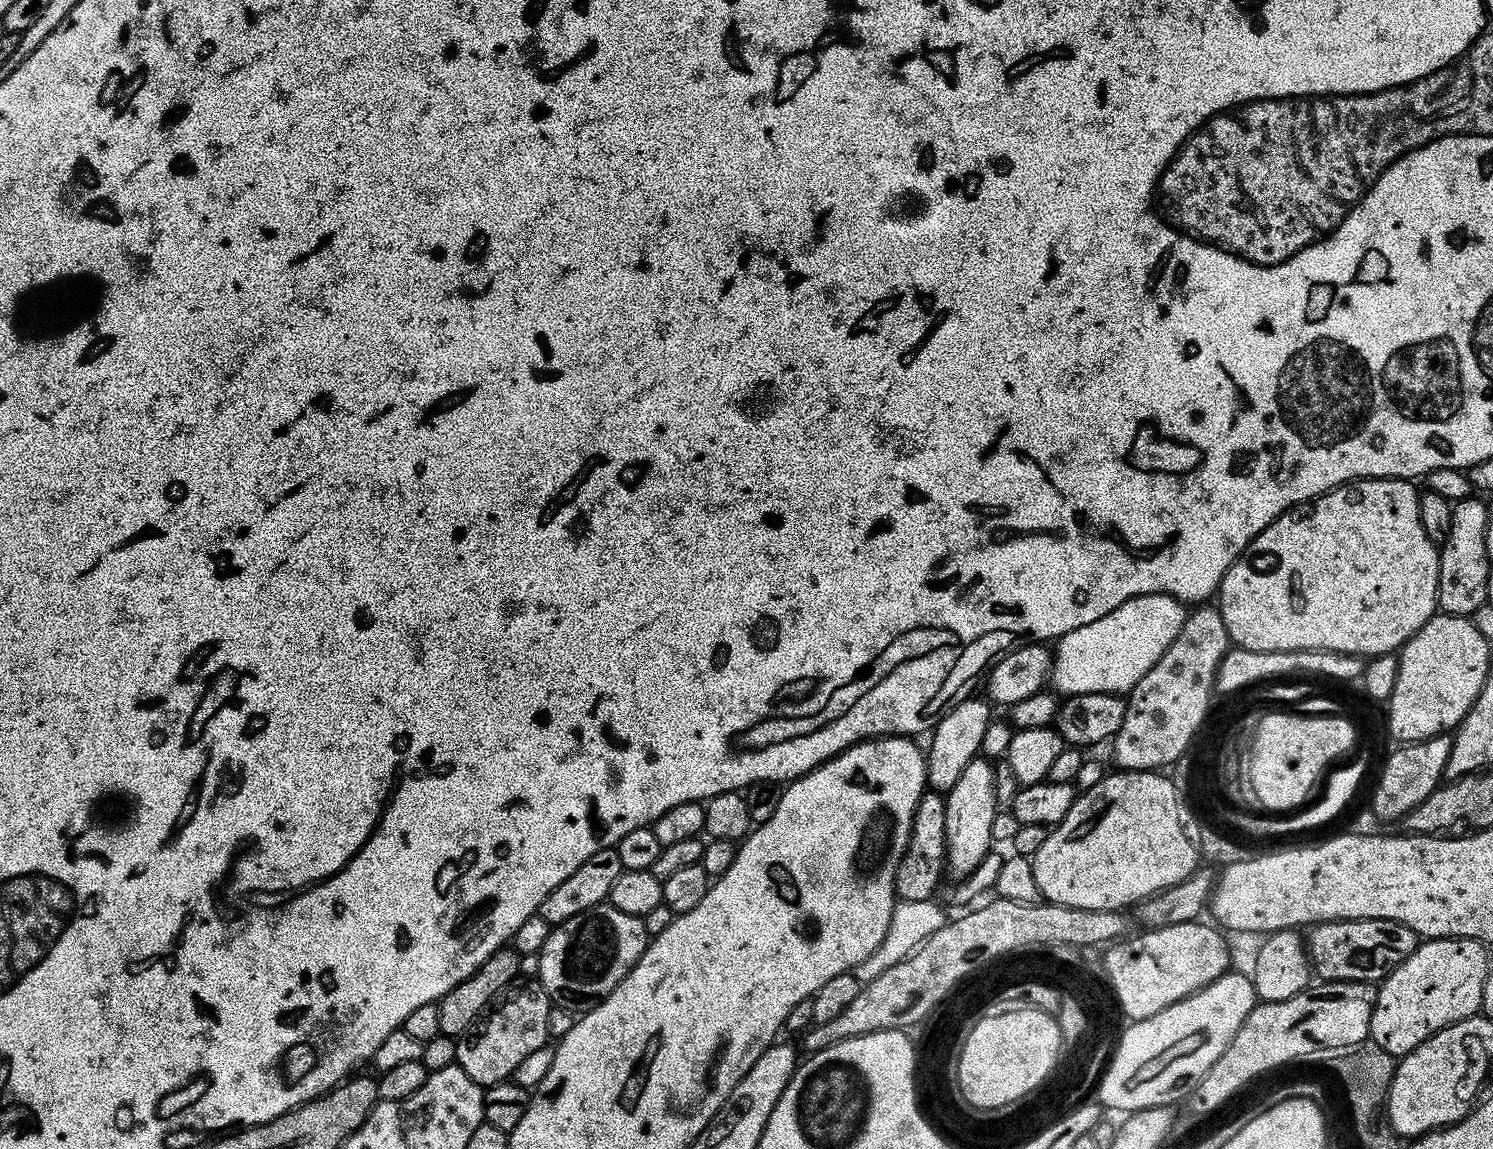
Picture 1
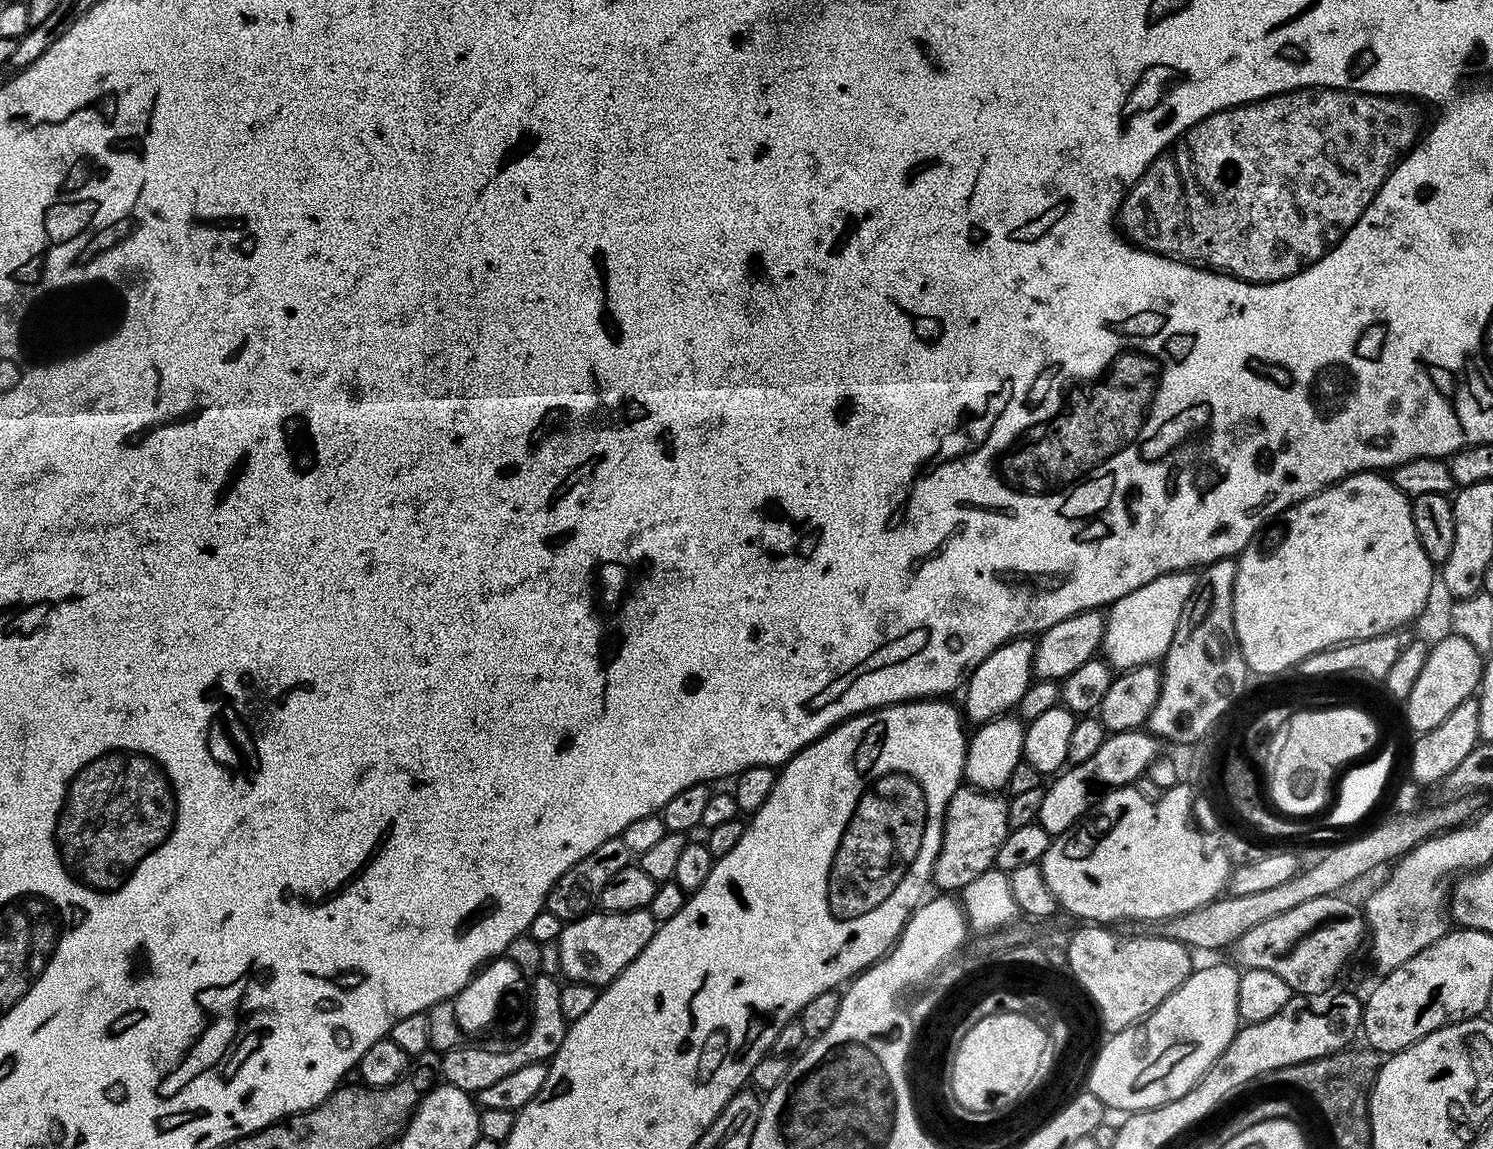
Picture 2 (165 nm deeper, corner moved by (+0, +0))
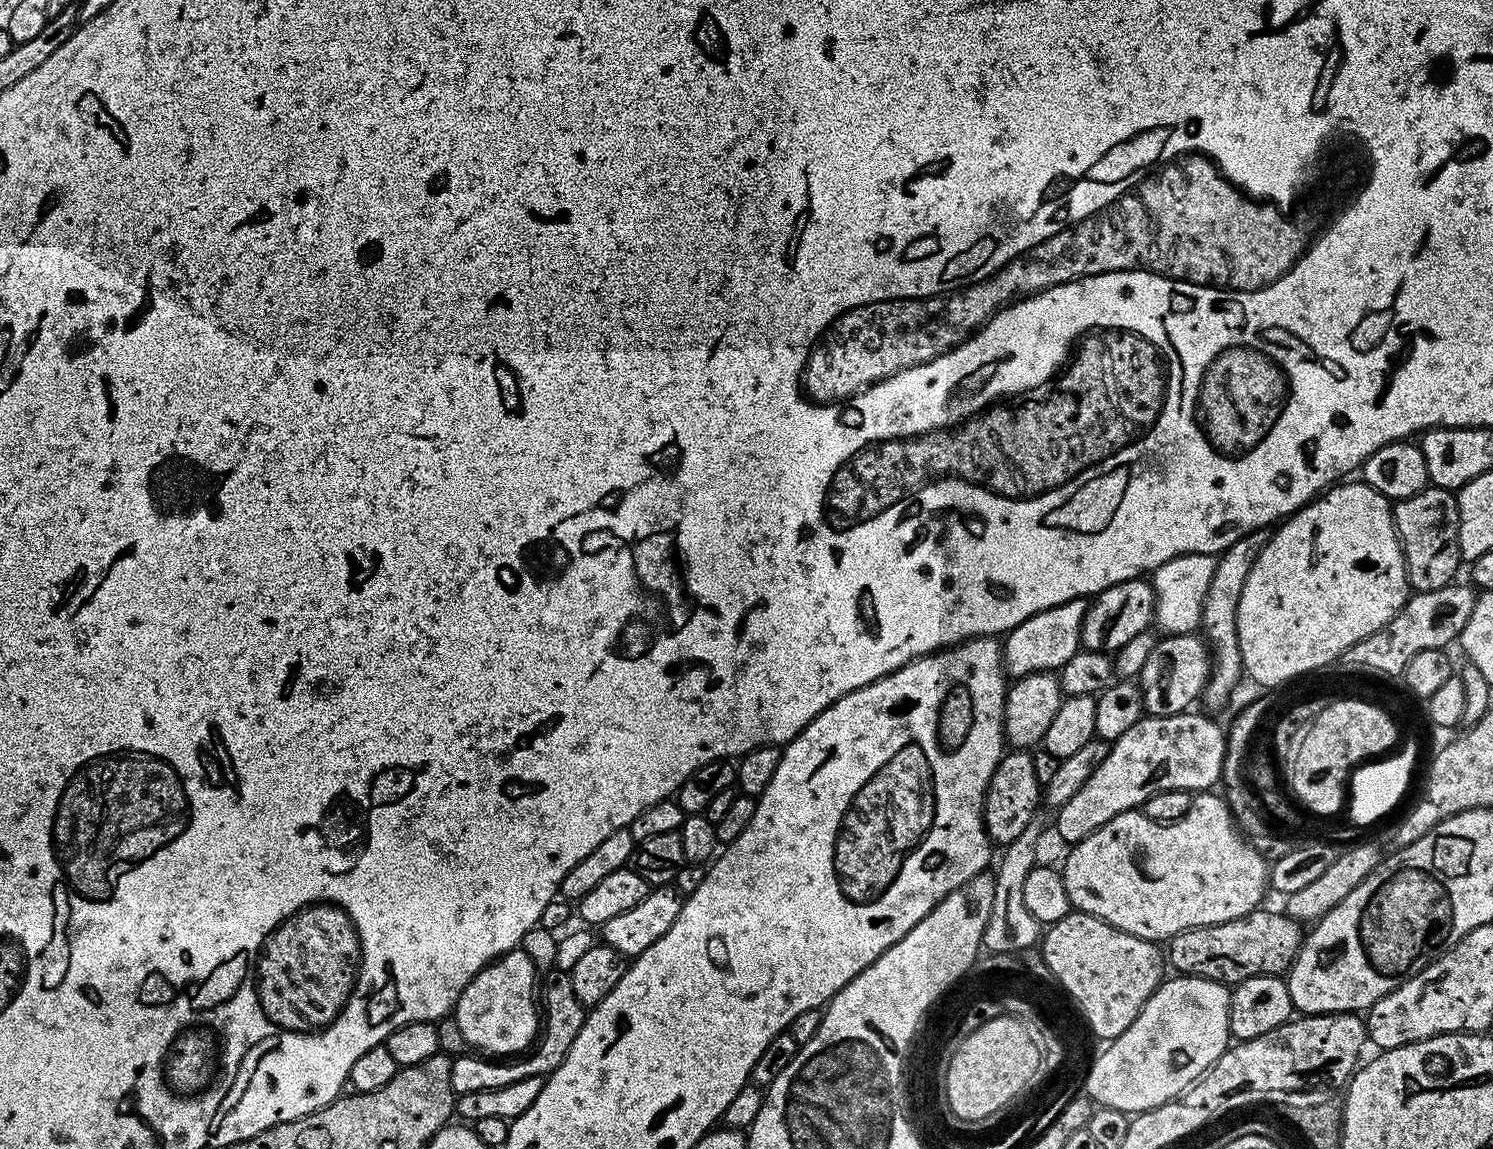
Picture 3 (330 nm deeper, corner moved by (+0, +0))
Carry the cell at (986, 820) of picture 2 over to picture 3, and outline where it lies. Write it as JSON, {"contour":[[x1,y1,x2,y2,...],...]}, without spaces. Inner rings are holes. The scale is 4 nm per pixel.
{"contour":[[1012,750,996,762,994,774,988,778,988,789,982,793,982,828,993,845,1013,844,1037,819,1036,807,1042,804,1042,785,1034,770,1034,758,1028,750]]}

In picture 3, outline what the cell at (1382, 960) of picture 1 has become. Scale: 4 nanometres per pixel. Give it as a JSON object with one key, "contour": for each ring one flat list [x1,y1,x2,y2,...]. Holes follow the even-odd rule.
{"contour":[[1257,910,1225,924,1191,928,1172,937,1166,944,1167,963,1171,967,1173,964,1177,973,1185,976,1205,976,1206,979,1216,980,1225,986,1235,986,1241,984,1246,978,1254,978,1255,976,1280,976,1287,973,1304,942,1305,933,1300,932,1301,921,1292,919,1283,911,1280,911,1281,913,1264,911]]}

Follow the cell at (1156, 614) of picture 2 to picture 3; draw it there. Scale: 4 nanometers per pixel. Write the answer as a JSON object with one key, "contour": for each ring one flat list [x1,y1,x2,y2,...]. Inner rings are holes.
{"contour":[[1188,552,1184,556,1175,556,1151,573,1150,583,1156,595,1154,624,1161,633,1177,636,1187,632,1195,633,1199,629,1204,599,1210,590,1210,578,1214,578,1216,562,1216,556]]}

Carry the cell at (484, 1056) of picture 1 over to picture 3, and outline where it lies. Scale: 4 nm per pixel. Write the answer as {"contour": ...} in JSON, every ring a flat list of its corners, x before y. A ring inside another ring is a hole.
{"contour":[[552,970,545,976,548,977,545,980,543,977,542,980,542,986,544,982,542,1035,535,1045,536,1053,533,1056,528,1054,523,1058,513,1059,513,1064,506,1064,510,1062,501,1062,496,1058,485,1058,480,1054,457,1055,450,1066,450,1086,457,1096,474,1094,478,1090,498,1090,502,1086,510,1086,510,1082,518,1082,522,1078,531,1076,547,1077,548,1073,554,1072,556,1067,564,1062,566,1054,574,1046,574,1038,578,1038,582,1026,586,1023,586,1008,574,996,569,973],[524,1058,525,1060,520,1060]]}

